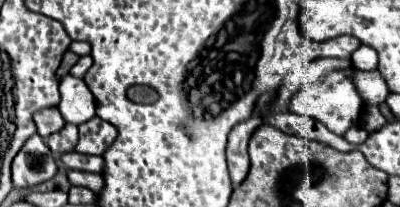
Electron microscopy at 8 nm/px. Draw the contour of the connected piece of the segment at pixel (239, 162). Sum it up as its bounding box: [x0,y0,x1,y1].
[227,115,263,187]

